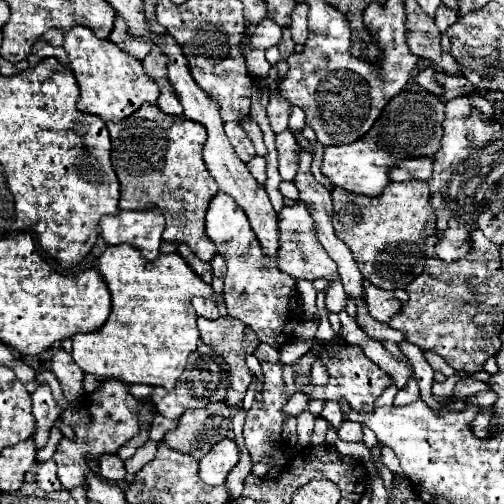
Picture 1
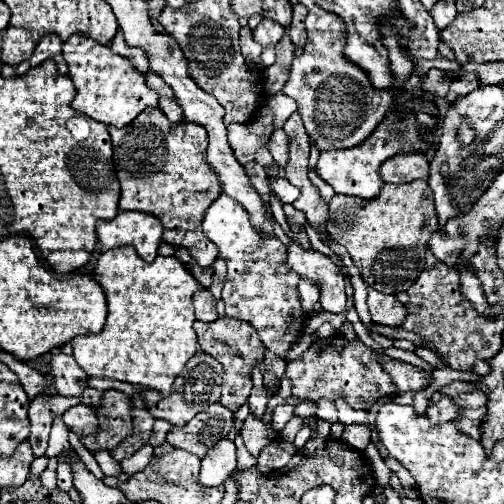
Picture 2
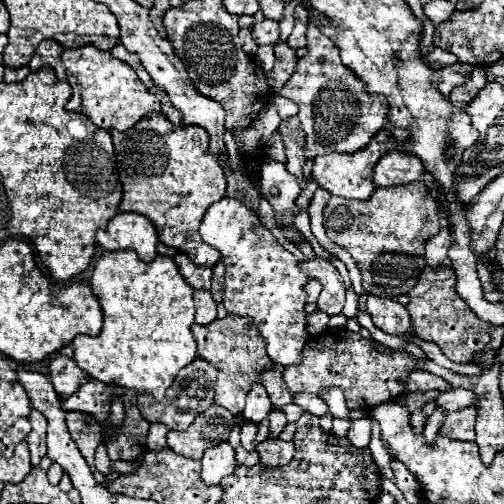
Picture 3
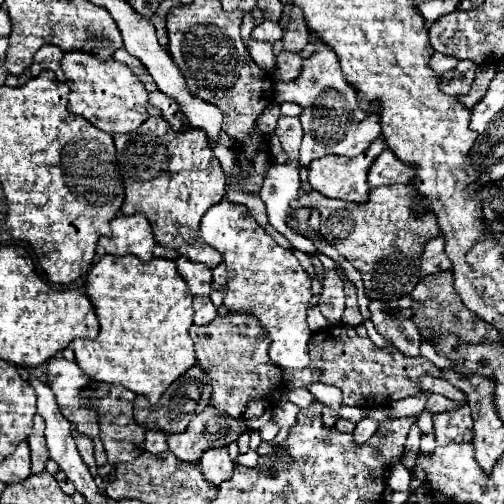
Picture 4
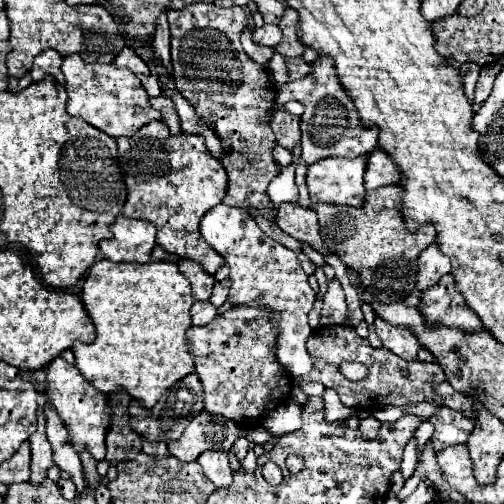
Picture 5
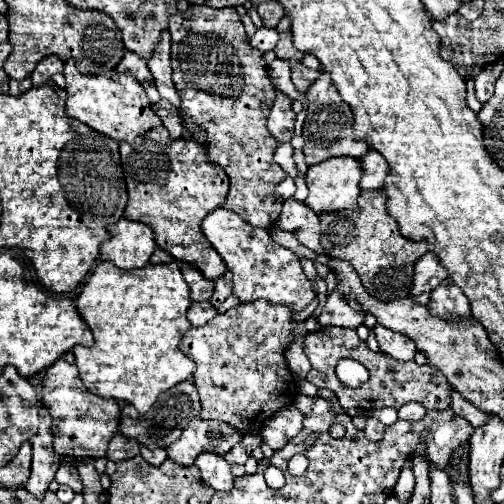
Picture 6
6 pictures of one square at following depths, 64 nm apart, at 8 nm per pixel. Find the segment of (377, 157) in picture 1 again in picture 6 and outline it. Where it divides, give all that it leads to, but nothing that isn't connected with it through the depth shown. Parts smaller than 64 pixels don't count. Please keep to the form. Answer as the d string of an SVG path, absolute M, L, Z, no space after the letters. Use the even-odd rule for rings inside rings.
M328 158L316 166L310 166L306 172L306 186L310 190L304 204L314 210L318 216L326 212L338 212L338 210L354 210L358 208L358 196L360 196L360 178L362 168L356 158Z

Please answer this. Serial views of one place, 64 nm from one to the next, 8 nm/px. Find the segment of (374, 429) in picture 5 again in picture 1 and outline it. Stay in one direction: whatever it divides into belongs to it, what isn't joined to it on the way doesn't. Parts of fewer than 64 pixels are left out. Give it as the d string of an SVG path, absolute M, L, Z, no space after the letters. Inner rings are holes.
M344 422L338 430L338 438L346 442L362 442L362 424Z

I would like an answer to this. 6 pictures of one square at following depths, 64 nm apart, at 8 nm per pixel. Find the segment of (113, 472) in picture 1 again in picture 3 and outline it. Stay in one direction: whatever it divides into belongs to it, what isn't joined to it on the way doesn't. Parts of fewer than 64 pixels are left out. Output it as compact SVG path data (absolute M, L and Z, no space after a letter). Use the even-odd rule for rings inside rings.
M98 446L98 450L96 450L96 470L102 472L102 474L110 474L112 472L110 466L112 466L112 462L106 456L106 448L104 446Z

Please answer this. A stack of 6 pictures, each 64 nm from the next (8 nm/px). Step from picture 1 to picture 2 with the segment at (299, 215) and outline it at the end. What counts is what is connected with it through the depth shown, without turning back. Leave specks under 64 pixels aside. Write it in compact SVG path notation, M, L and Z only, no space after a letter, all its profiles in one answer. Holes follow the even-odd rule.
M290 240L288 268L302 278L310 278L320 284L320 304L324 312L344 312L344 276L330 258L316 250L302 250L294 240Z

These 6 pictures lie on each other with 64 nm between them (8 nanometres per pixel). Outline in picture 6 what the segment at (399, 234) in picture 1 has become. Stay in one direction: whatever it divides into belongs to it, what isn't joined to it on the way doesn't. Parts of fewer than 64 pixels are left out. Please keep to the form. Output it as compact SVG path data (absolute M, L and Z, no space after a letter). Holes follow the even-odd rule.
M362 190L362 208L322 214L322 248L330 258L340 258L352 264L364 288L378 300L394 300L410 296L414 262L428 252L426 242L414 242L400 234L396 220L386 212L386 192Z

